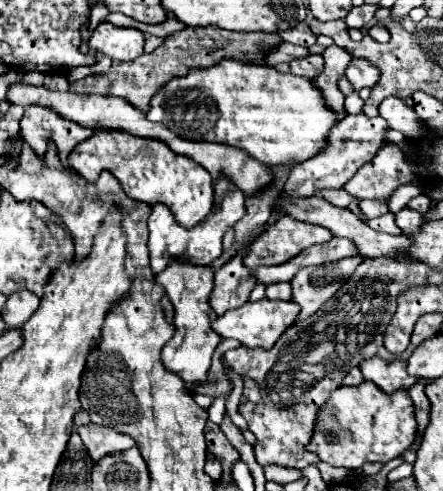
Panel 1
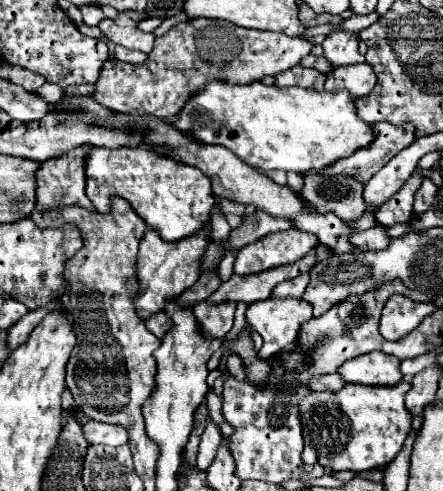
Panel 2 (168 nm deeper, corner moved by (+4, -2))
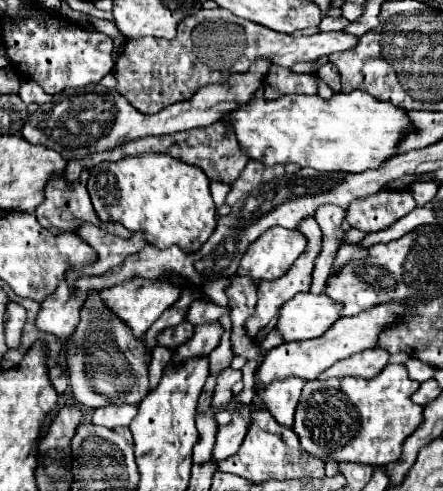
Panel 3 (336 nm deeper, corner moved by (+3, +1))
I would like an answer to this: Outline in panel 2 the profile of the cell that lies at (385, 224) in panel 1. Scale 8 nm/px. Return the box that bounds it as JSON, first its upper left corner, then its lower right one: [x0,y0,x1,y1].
[352,224,390,250]

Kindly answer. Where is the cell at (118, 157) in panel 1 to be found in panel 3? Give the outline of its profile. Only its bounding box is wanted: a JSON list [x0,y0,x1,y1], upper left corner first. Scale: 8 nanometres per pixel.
[87,153,217,251]

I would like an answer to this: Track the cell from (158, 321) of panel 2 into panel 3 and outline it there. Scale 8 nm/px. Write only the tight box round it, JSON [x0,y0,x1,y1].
[159,321,193,347]

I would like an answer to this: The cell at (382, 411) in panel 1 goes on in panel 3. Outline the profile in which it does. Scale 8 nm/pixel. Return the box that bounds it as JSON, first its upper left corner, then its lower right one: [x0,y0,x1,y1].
[293,365,423,467]

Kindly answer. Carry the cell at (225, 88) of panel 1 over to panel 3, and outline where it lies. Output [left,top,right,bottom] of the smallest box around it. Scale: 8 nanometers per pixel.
[225,91,417,173]

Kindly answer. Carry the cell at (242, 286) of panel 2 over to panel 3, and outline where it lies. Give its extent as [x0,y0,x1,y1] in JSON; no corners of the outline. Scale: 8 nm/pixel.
[185,299,229,325]

